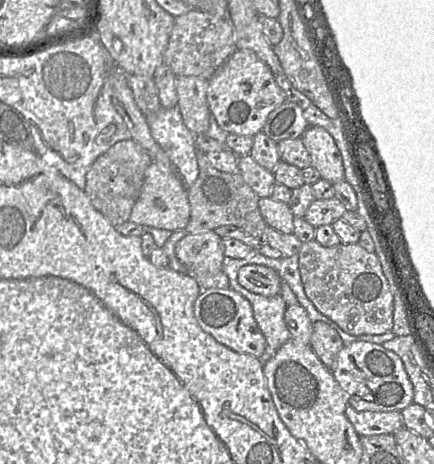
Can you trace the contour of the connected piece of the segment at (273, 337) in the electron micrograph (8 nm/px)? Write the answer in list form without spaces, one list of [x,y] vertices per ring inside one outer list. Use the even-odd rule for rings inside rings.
[[[235,284],[233,290],[245,297],[252,305],[254,318],[266,339],[265,351],[258,359],[266,363],[284,343],[292,339],[284,320],[287,304],[280,294],[265,297],[250,292],[240,284]]]

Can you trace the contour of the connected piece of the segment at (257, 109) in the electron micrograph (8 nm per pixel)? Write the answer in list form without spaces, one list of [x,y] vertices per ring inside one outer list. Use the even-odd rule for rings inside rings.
[[[237,49],[209,79],[207,104],[218,126],[228,134],[254,137],[269,114],[286,101],[270,68],[251,50]]]

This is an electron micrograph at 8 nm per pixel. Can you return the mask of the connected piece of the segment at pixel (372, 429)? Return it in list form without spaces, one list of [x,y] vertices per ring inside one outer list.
[[[347,406],[345,415],[360,437],[393,434],[404,427],[401,411],[357,411]]]

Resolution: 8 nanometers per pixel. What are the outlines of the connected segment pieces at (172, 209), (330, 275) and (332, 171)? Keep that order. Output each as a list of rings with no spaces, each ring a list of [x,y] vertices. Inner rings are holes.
[[[153,161],[146,169],[142,190],[133,206],[129,221],[141,226],[172,232],[185,229],[190,221],[191,212],[187,191],[188,189],[176,172],[163,170]]]
[[[315,239],[303,243],[299,271],[308,299],[349,335],[392,332],[394,299],[380,261],[358,243],[324,247]]]
[[[310,125],[301,139],[310,155],[311,166],[318,170],[322,179],[331,184],[345,181],[340,150],[333,137],[325,129]]]

